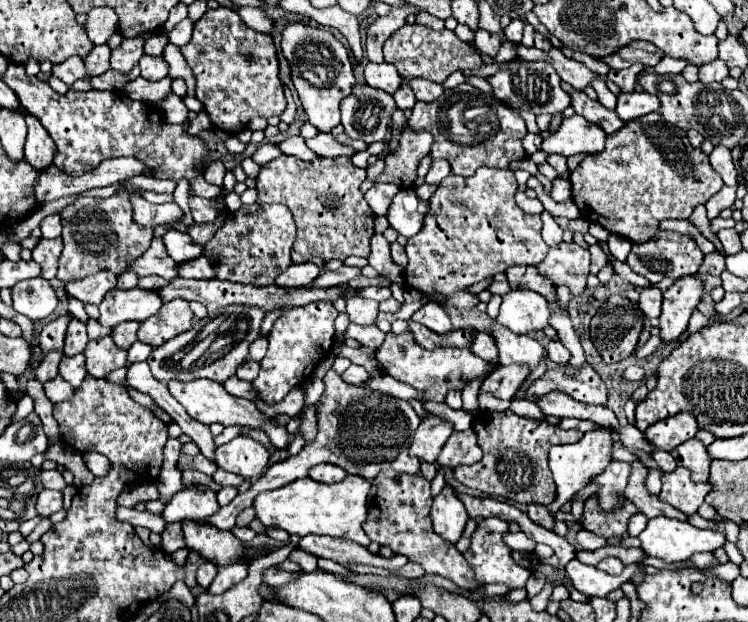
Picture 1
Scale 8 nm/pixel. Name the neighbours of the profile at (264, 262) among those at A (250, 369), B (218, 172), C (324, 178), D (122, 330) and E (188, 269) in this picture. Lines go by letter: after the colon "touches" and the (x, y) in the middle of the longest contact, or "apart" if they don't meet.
A: apart
B: apart
C: touches (292, 217)
D: apart
E: touches (210, 264)

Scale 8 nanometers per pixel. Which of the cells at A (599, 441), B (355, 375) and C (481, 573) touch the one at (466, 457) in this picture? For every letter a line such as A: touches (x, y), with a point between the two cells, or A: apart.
A: apart
B: apart
C: apart

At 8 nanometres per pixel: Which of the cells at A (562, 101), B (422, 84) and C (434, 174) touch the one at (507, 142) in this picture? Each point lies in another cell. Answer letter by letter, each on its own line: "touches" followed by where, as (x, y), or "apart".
A: touches (497, 99)
B: touches (431, 101)
C: touches (446, 161)

